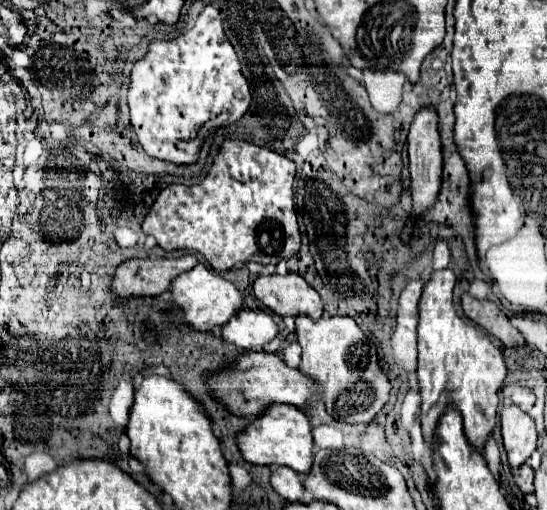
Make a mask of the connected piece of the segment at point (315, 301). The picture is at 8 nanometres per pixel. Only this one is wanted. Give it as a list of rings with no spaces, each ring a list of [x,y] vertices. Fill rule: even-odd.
[[[288,272],[286,276],[258,276],[254,280],[254,296],[278,316],[296,318],[306,314],[318,320],[324,312],[318,292],[296,272]]]

